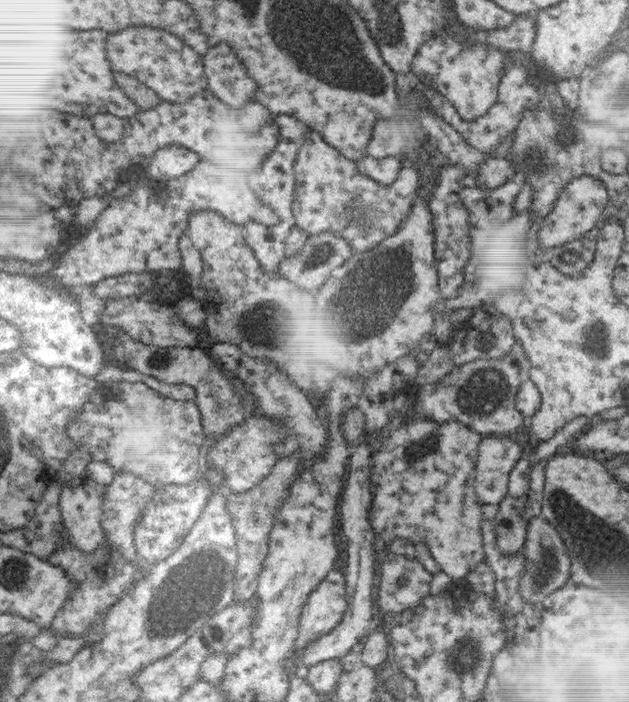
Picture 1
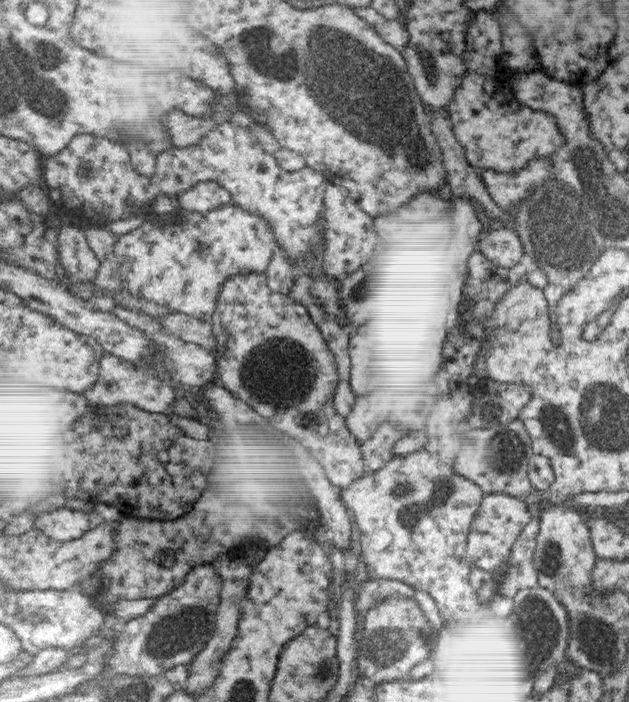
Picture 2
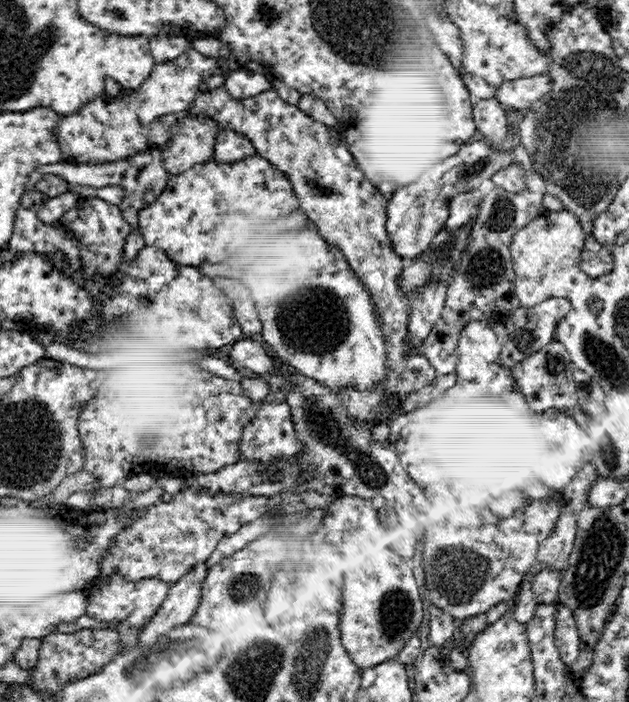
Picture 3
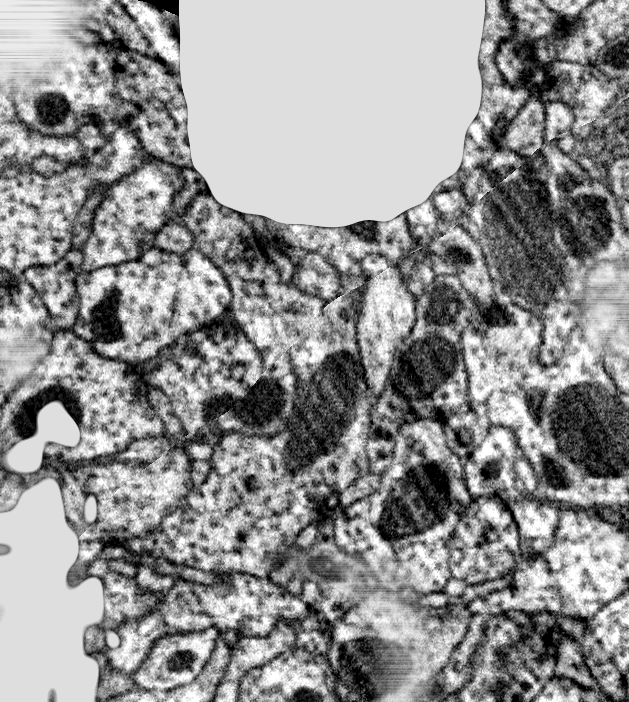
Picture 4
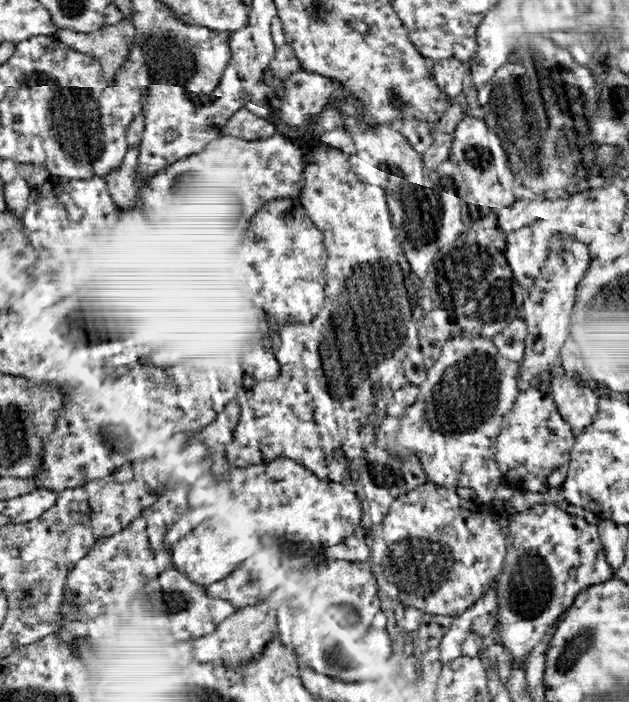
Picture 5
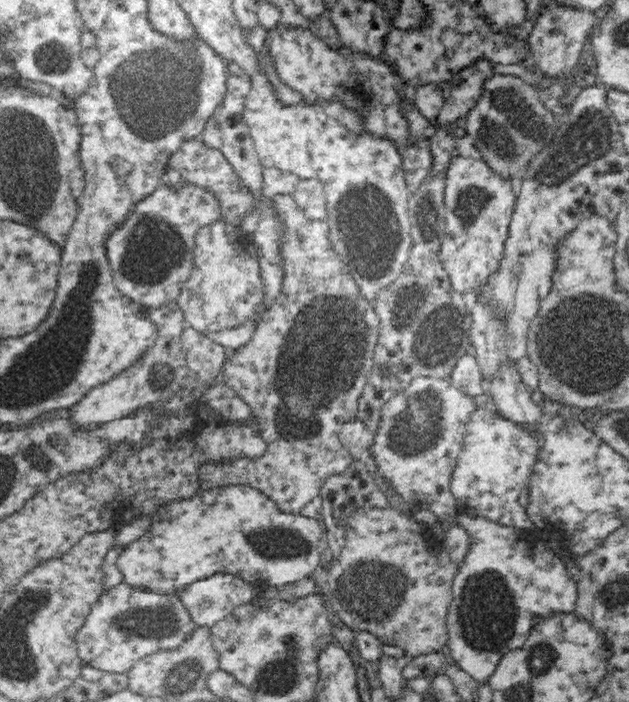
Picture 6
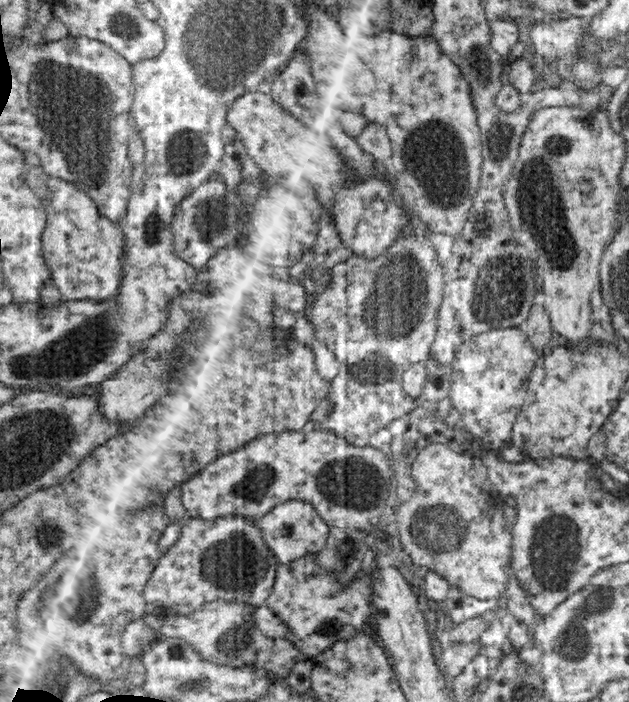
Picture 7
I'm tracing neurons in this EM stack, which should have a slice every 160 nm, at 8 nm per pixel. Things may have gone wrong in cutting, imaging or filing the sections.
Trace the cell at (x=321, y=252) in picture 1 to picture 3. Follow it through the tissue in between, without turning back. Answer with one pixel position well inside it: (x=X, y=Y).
(x=418, y=213)

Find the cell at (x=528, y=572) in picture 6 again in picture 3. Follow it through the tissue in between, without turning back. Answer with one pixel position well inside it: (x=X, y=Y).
(x=568, y=638)

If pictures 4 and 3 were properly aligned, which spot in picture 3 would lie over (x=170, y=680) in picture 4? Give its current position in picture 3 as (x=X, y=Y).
(x=248, y=607)

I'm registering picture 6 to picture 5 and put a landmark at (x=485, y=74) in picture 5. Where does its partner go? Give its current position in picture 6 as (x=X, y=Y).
(x=463, y=112)

